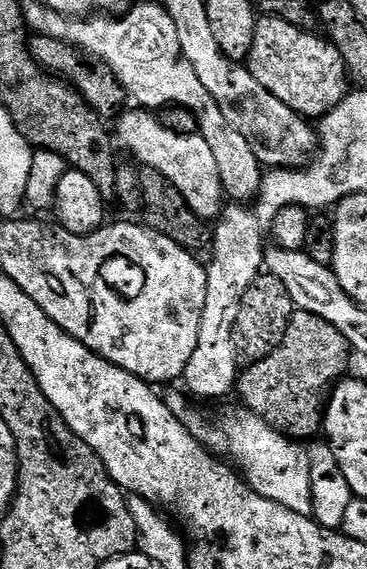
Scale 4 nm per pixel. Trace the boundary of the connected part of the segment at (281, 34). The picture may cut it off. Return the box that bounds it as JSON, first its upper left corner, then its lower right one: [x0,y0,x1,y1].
[247,16,351,119]

